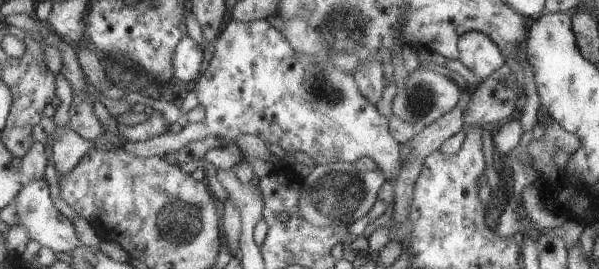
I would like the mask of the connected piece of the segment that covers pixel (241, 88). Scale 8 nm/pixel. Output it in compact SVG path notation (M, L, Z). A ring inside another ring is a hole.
M235 19L226 24L219 33L212 59L205 63L202 74L196 81L194 92L204 107L206 118L203 122L183 122L180 134L171 132L148 141L126 142L122 148L138 158L164 157L174 154L192 142L217 136L226 144L236 144L239 136L256 134L262 141L278 144L288 152L304 152L317 165L336 162L355 163L360 158L369 157L376 167L384 172L388 181L394 181L400 174L400 144L394 140L389 130L389 120L380 114L366 96L360 94L352 74L346 74L334 64L322 64L312 56L296 52L290 42L270 24L267 19L241 22Z

